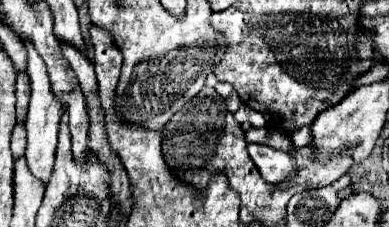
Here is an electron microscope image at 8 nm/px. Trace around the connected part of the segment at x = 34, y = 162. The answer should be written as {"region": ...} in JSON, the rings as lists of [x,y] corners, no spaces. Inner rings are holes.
{"region":[[[25,44],[25,48],[29,52],[27,74],[31,80],[31,102],[29,102],[29,112],[27,112],[27,120],[25,120],[25,128],[27,128],[25,158],[27,158],[27,164],[33,172],[33,176],[47,182],[51,176],[51,170],[53,170],[53,162],[55,162],[61,104],[57,104],[57,100],[53,100],[53,92],[49,92],[49,76],[45,74],[45,64],[41,64],[41,58],[37,56],[35,48],[29,48],[29,44]]]}

